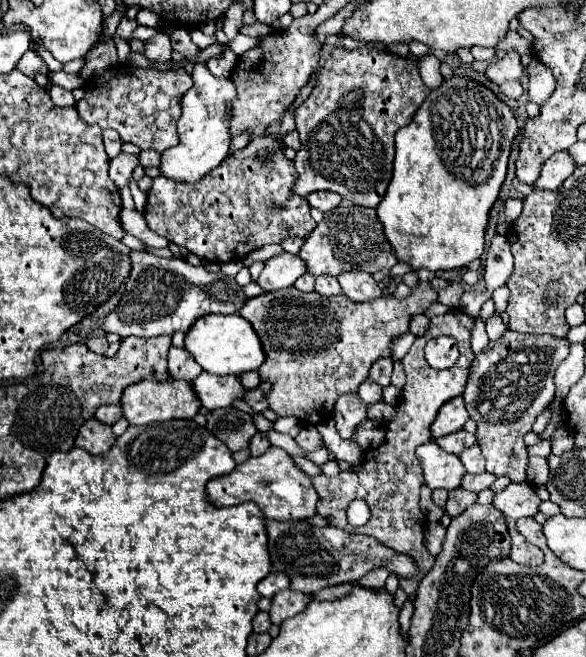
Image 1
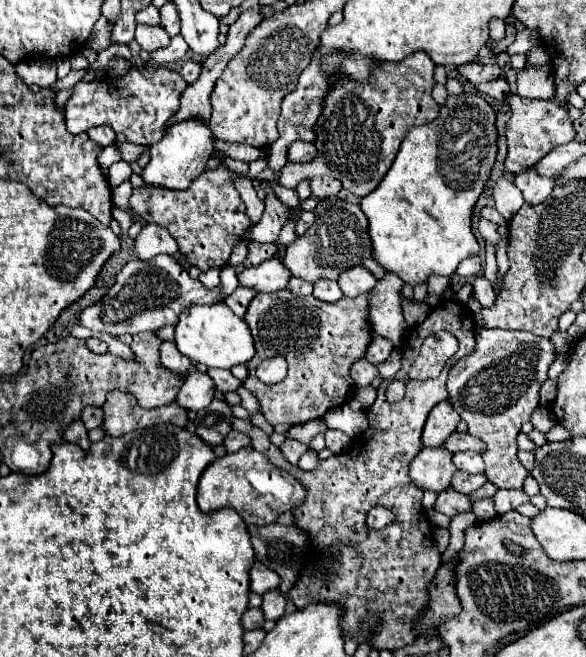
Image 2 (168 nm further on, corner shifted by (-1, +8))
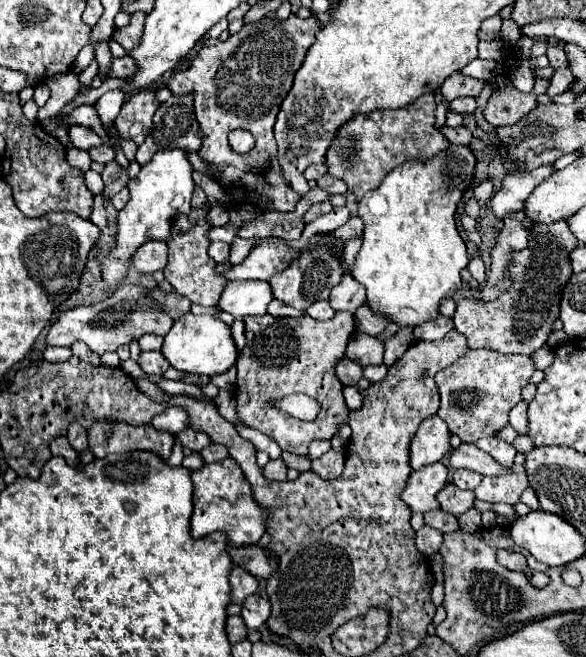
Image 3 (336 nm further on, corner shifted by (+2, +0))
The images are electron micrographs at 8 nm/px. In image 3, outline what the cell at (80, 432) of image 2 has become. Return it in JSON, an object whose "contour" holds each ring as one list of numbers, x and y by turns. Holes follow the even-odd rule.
{"contour":[[65,437,53,439,51,445,49,445,49,449,51,449,51,455,53,455,53,457,61,455,63,459,67,459,67,463,69,463,71,467,79,467,79,455,71,449,71,445,69,445,69,441,67,441]]}

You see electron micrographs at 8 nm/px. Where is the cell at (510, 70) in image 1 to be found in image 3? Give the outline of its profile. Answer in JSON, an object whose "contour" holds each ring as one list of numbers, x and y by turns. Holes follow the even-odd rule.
{"contour":[[453,73,439,89,443,101,453,101,457,97,477,97,481,93,485,83,471,79,471,77,463,77,461,73]]}

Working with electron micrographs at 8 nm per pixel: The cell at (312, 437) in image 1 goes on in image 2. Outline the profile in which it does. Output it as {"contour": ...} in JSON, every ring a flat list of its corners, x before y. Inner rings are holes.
{"contour":[[286,439,286,441,280,445,280,451,284,453,284,457,286,457,292,465,296,465,298,459,300,459,308,449,310,449,310,447,308,447,306,443,296,441,296,439]]}

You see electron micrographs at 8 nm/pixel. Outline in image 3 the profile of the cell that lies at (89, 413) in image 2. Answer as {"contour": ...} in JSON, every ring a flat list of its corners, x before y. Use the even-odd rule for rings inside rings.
{"contour":[[71,423,69,425,69,431,67,431,67,439,69,439,69,445,81,453,87,449,87,429,81,427,79,423]]}

